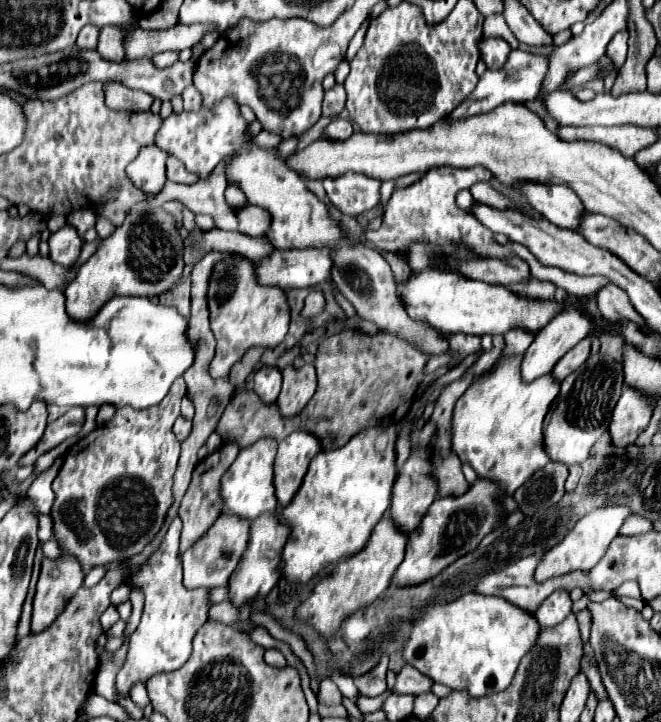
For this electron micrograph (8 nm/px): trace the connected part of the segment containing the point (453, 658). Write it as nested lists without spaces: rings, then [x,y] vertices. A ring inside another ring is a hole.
[[[468,592],[458,600],[426,606],[420,612],[404,646],[404,658],[434,682],[482,698],[510,686],[520,660],[536,644],[538,634],[540,624],[532,612],[504,602],[504,598]]]

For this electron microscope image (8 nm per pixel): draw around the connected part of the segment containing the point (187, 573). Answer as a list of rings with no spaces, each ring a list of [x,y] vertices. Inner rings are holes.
[[[220,514],[218,520],[212,524],[212,528],[182,554],[182,566],[184,566],[184,586],[186,588],[214,588],[214,586],[226,586],[228,576],[236,568],[242,552],[246,550],[248,542],[248,528],[250,522],[236,516]]]

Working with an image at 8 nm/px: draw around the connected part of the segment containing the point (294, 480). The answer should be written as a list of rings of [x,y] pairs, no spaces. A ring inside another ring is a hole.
[[[308,432],[290,434],[278,444],[278,454],[274,460],[274,488],[280,506],[288,506],[318,450],[320,444]]]

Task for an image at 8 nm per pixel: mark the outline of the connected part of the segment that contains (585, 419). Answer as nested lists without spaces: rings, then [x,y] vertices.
[[[604,354],[590,356],[576,372],[572,372],[560,384],[560,392],[554,398],[544,422],[544,446],[550,460],[574,466],[582,464],[588,458],[590,448],[598,438],[598,428],[608,424],[612,406],[616,406],[622,386],[624,386],[622,364]]]

